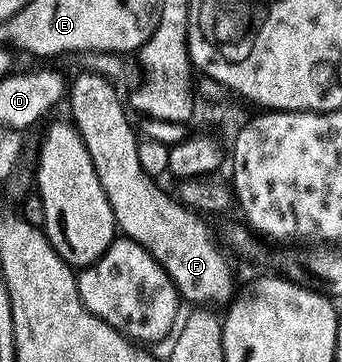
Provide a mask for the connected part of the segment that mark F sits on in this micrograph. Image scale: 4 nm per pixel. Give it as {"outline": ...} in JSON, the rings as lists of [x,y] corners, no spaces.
{"outline":[[[83,70],[78,74],[80,76],[75,81],[72,79],[69,84],[69,100],[71,96],[69,120],[81,134],[85,148],[89,150],[89,158],[93,158],[93,170],[97,170],[97,178],[101,178],[101,190],[105,190],[109,206],[113,206],[116,229],[126,239],[141,245],[154,260],[159,262],[186,303],[188,300],[191,306],[230,305],[237,292],[235,280],[231,277],[231,260],[219,249],[210,226],[203,221],[206,219],[199,212],[180,203],[174,195],[171,197],[169,193],[162,192],[155,185],[158,184],[156,177],[141,170],[141,162],[137,159],[140,137],[137,135],[136,125],[134,128],[130,118],[127,117],[128,109],[125,107],[124,97],[123,100],[119,97],[120,89],[96,72]]]}

